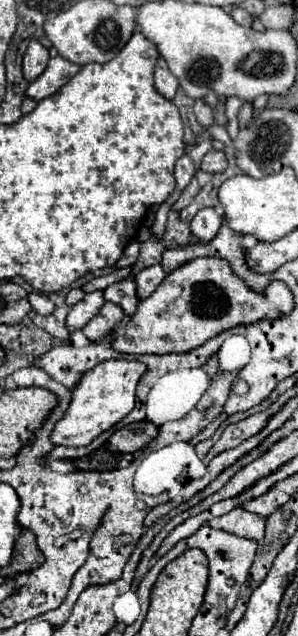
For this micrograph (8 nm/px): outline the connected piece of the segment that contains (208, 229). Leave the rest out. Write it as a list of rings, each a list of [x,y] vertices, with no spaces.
[[[206,207],[206,209],[200,209],[196,213],[196,217],[190,221],[190,231],[200,241],[208,243],[208,241],[212,241],[216,237],[220,225],[222,225],[220,213],[216,209],[212,209],[212,207]]]

